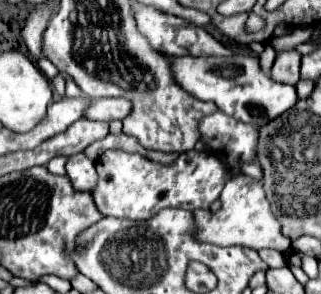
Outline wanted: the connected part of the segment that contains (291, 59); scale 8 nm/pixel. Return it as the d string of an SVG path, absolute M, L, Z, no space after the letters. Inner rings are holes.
M295 48L279 52L271 68L271 78L277 78L277 82L285 82L285 84L297 84L301 80L299 78L299 58L301 54Z

